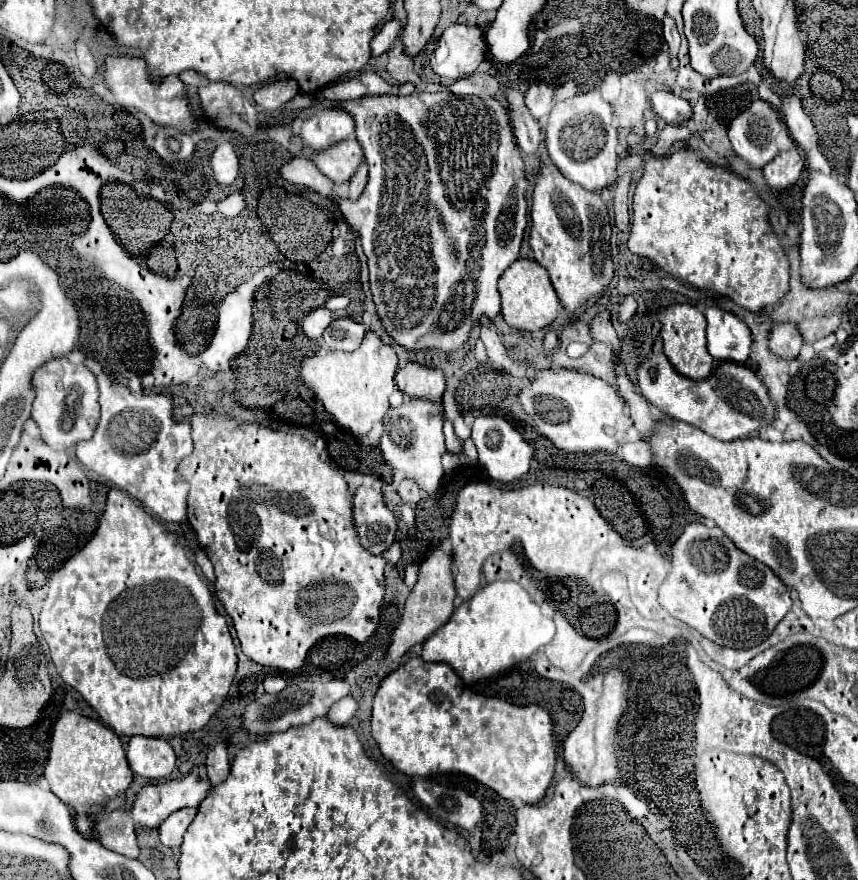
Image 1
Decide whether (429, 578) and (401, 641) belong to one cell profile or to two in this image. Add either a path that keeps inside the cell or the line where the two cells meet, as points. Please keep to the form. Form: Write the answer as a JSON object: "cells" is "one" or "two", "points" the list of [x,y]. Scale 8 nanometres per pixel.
{"cells":"one","points":[[408,610]]}

